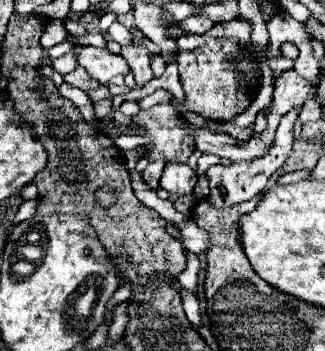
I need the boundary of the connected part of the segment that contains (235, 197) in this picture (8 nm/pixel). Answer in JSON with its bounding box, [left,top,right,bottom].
[208,109,298,207]

